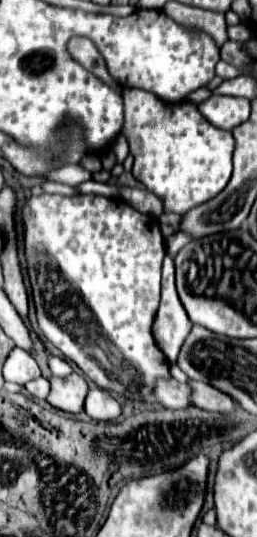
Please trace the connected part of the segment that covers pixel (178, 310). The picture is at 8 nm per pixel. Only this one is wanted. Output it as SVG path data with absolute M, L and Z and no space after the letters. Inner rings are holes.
M169 255L163 259L163 281L161 281L161 305L153 321L153 337L165 357L175 363L179 349L191 331L193 323L189 321L179 295L175 291L175 265Z

